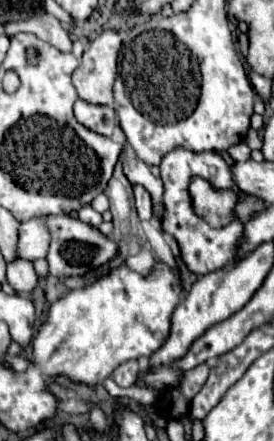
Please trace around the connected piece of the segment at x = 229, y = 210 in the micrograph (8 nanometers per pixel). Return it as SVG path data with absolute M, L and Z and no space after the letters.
M194 177L190 185L190 193L194 199L194 209L200 213L212 227L224 227L234 217L234 205L238 195L232 191L216 191L208 181Z

